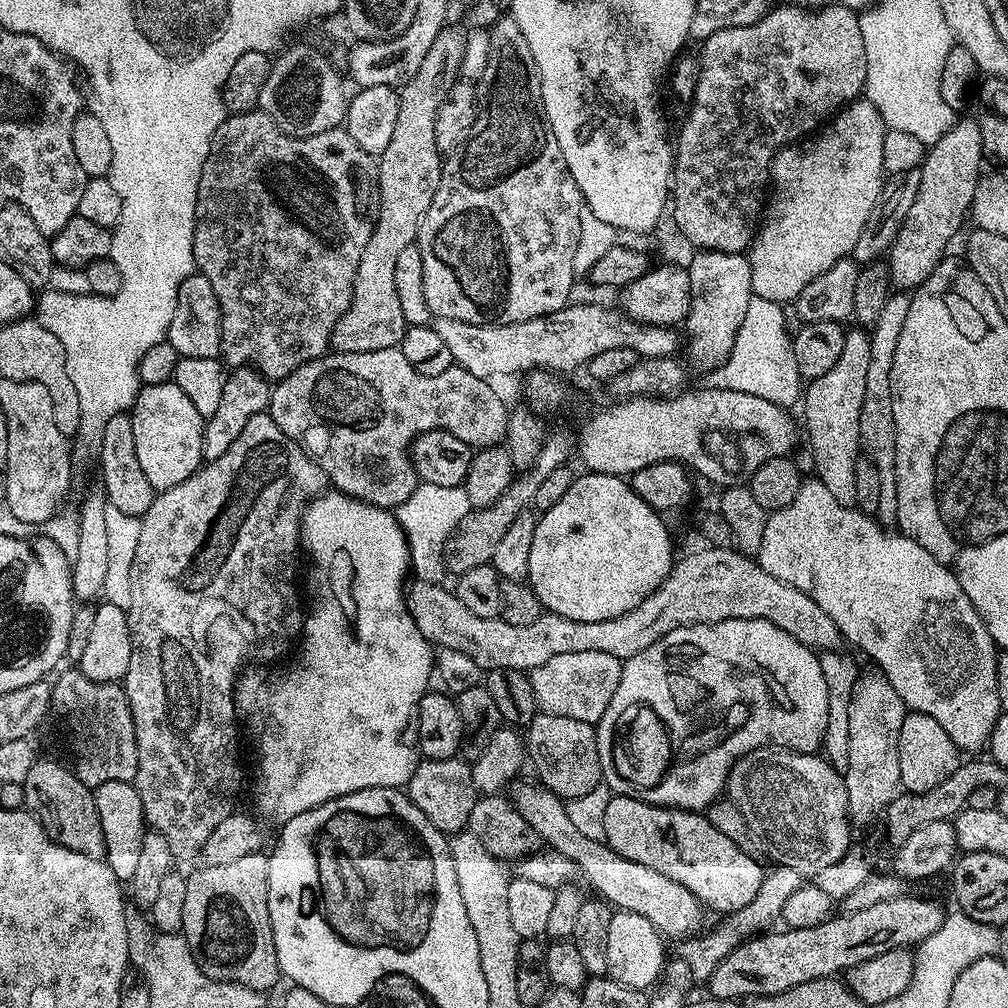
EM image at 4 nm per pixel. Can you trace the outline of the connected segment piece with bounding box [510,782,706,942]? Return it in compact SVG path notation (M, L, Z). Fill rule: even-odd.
M531 783L520 784L510 792L512 805L518 814L522 814L522 818L526 818L526 822L530 822L530 826L534 826L541 841L551 851L570 858L570 862L576 864L579 875L588 879L589 886L596 891L593 893L599 899L607 900L613 909L621 912L642 914L642 918L649 920L669 941L683 942L695 937L705 927L706 909L698 898L694 898L694 894L690 894L690 890L686 890L686 886L658 874L658 870L650 870L650 866L642 866L642 862L622 858L622 854L615 852L603 840L586 838L586 834L582 834L582 830L570 822L565 801L539 783Z

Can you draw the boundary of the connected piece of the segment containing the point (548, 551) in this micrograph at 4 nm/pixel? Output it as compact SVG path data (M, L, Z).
M588 472L583 475L577 475L573 479L570 490L566 490L566 494L562 494L562 498L558 502L554 502L554 506L550 506L550 510L539 513L534 530L534 542L530 545L530 566L526 583L529 588L534 590L541 605L551 615L570 618L574 622L602 622L606 618L618 618L622 614L634 610L634 606L638 606L638 602L645 600L668 577L674 563L672 536L668 533L667 526L664 525L665 517L650 506L646 506L646 502L642 502L642 498L638 498L638 494L634 494L631 483L625 477L607 476L601 472Z

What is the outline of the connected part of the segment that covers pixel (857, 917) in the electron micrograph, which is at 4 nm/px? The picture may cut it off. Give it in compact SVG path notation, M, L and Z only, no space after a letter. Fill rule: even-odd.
M902 894L896 899L878 902L874 906L866 906L866 910L833 915L818 926L790 928L779 930L780 932L772 930L767 934L757 934L745 940L743 944L739 944L716 967L712 977L706 981L706 988L709 988L712 991L709 993L718 1000L740 1002L745 998L754 996L773 996L779 992L790 990L794 986L802 986L811 980L835 977L837 974L858 966L870 958L881 956L886 950L894 950L895 948L911 949L913 946L921 944L926 938L930 938L930 934L934 934L938 930L938 926L942 926L946 909L936 900L927 900L924 896L908 895Z

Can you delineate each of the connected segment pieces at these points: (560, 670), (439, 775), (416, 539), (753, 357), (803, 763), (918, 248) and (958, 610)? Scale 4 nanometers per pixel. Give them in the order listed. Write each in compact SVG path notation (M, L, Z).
M578 650L578 654L558 654L550 662L531 669L528 681L540 712L578 718L578 722L594 726L606 714L606 706L610 706L610 698L618 690L618 678L622 678L622 662L614 654Z
M461 758L450 760L421 759L416 765L414 774L406 785L406 795L430 818L430 822L445 834L463 832L470 822L470 810L474 810L478 791L472 783L472 764Z
M417 483L414 494L410 494L410 498L406 498L406 502L402 502L395 508L396 521L400 524L400 529L404 532L408 543L408 563L411 571L416 572L417 577L432 578L437 575L435 572L443 573L445 571L444 544L458 526L458 522L462 522L462 518L466 518L466 514L472 509L472 503L463 486L430 486L421 483Z
M753 296L746 306L746 318L734 338L734 346L722 369L723 387L738 390L742 394L754 394L774 402L781 408L791 409L791 404L801 399L802 378L798 374L798 362L794 362L794 346L788 324L784 321L785 309L778 302L761 296Z
M756 748L729 772L726 796L742 810L748 831L768 847L772 862L782 867L815 874L838 863L853 843L843 775L823 755Z
M964 118L957 119L956 123L952 125L950 130L946 130L946 134L942 134L942 138L938 138L938 142L934 142L925 151L924 163L920 165L920 181L918 182L918 194L914 197L914 206L910 206L910 214L906 214L906 218L902 222L902 226L898 230L896 235L896 241L893 242L891 248L886 253L886 263L890 274L892 275L893 285L900 290L915 290L919 284L926 282L926 278L930 278L930 274L934 274L934 270L938 265L946 259L946 253L944 252L948 248L948 243L956 236L956 231L963 226L964 220L966 224L966 217L969 215L972 207L972 199L976 193L976 183L980 181L982 175L982 169L980 169L980 163L985 163L986 157L984 154L984 147L982 146L982 130L980 129L979 119L972 118L972 120L964 120Z
M809 478L801 483L798 494L794 494L794 502L790 502L790 506L769 515L766 530L762 530L762 546L758 553L758 563L762 566L762 570L766 570L766 574L774 574L774 578L802 590L802 594L810 594L810 598L814 598L814 602L818 602L818 606L822 606L822 610L830 614L834 626L838 626L841 637L847 643L849 640L854 647L861 648L877 664L873 665L887 678L890 686L898 690L898 698L902 698L908 712L926 714L934 718L934 722L938 722L938 726L942 726L946 734L950 734L957 748L968 754L979 753L976 751L987 745L988 737L991 736L996 725L996 719L1002 715L998 702L998 674L996 673L998 649L984 624L984 619L978 614L970 598L966 598L966 590L962 590L956 575L945 564L938 563L934 554L930 554L930 550L922 550L922 546L918 546L918 542L914 542L910 537L893 532L873 519L869 513L861 512L857 507L844 508L838 502L838 498L834 498L834 494L830 494L830 490L822 486L820 480Z

